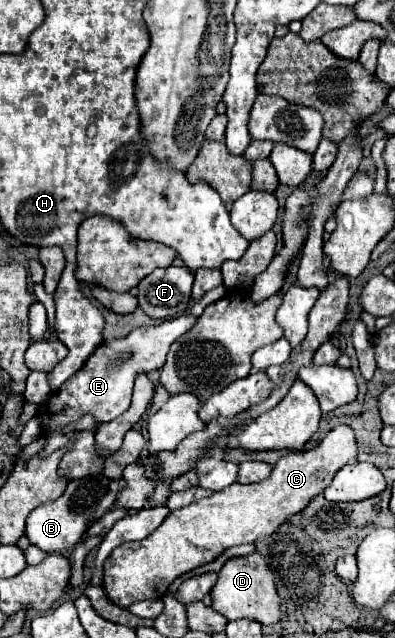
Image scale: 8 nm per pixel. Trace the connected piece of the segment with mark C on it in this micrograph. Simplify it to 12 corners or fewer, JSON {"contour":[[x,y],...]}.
{"contour":[[336,426],[266,480],[170,512],[108,556],[120,608],[270,536],[356,454]]}

